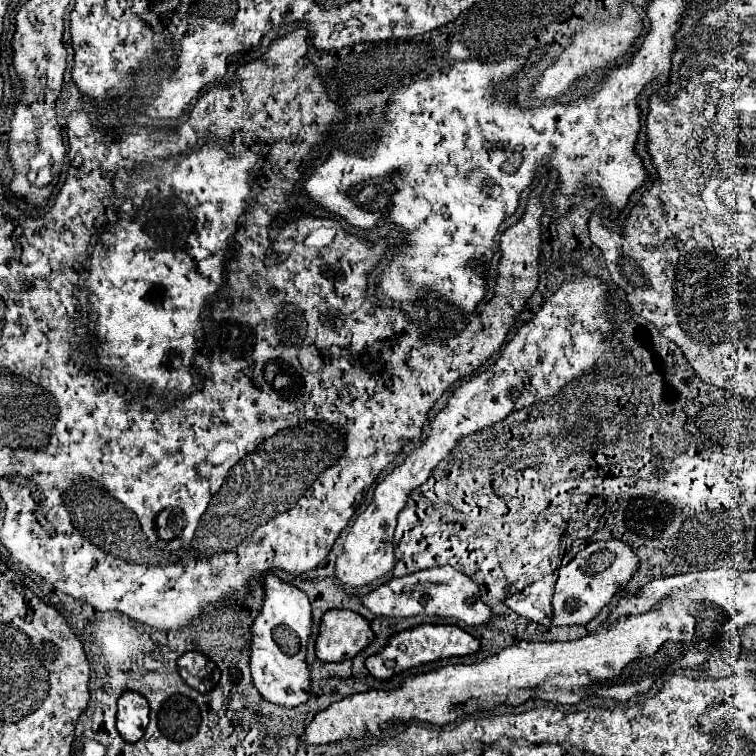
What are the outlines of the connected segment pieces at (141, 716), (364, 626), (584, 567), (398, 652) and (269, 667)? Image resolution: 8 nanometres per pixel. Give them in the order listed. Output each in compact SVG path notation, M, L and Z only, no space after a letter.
M126 691L118 699L116 721L118 721L118 731L124 741L136 743L142 739L148 725L148 713L150 713L150 707L148 707L146 697L142 697L136 691Z
M330 609L322 617L320 635L316 639L316 655L322 661L338 663L338 661L346 661L350 657L356 657L372 641L374 641L374 633L372 633L368 621L360 613L354 613L354 611L348 611L348 609Z
M608 539L608 541L596 541L582 549L568 565L558 569L558 579L552 591L552 611L550 615L544 615L542 611L528 611L528 607L542 607L542 603L536 603L538 597L538 585L526 587L522 593L516 593L508 597L504 603L516 611L518 615L542 623L542 625L586 625L590 623L620 591L626 589L628 581L632 575L638 571L640 559L638 555L626 545L624 541L618 539Z
M420 625L408 631L402 631L394 637L390 637L388 645L378 653L366 659L366 669L370 675L374 675L380 681L392 679L394 675L400 675L412 667L440 661L440 659L450 659L450 657L466 657L470 653L480 651L480 641L474 639L470 633L462 631L456 625Z
M276 575L264 579L264 605L252 625L250 669L258 693L280 707L298 707L310 699L310 669L306 665L306 645L312 633L312 609L304 591L282 583Z

